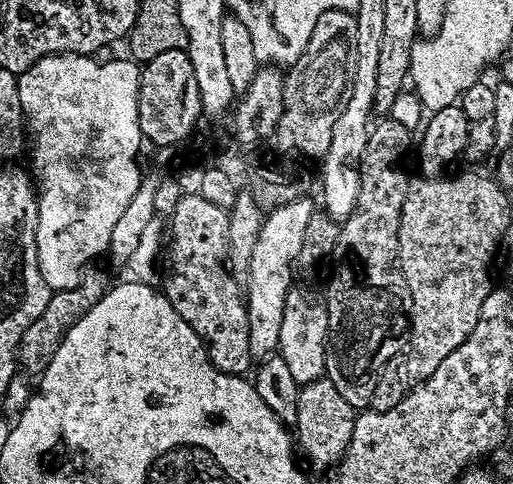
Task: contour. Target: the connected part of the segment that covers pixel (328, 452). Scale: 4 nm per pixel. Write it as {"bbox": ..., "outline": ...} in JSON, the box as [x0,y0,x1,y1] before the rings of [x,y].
{"bbox":[295,376,357,466],"outline":[[[322,376],[302,385],[295,422],[295,437],[299,442],[300,452],[302,449],[313,465],[336,466],[351,443],[351,431],[355,431],[356,418],[357,413],[351,403],[347,403],[347,399],[339,395],[335,383],[331,383],[328,377]]]}

